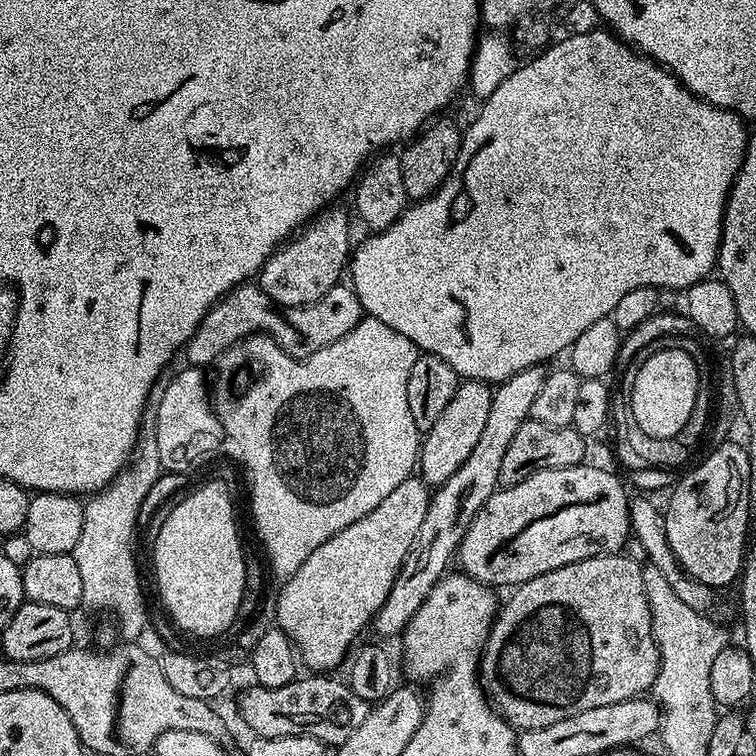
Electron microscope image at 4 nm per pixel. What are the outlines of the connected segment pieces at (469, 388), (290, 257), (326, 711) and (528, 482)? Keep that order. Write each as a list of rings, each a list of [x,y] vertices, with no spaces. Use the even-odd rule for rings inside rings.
[[[464,380],[457,388],[454,398],[438,417],[438,422],[423,433],[418,461],[418,475],[425,484],[439,486],[446,483],[454,470],[458,470],[470,458],[470,450],[478,443],[482,429],[486,427],[486,414],[490,414],[493,389],[478,380]]]
[[[336,206],[317,212],[299,232],[272,253],[258,273],[260,288],[272,299],[272,303],[284,310],[307,308],[318,302],[326,290],[341,283],[350,264],[348,229],[350,219]]]
[[[308,674],[305,680],[297,678],[277,688],[251,686],[240,696],[240,720],[256,738],[309,736],[321,740],[325,746],[339,746],[362,726],[370,704],[358,698],[343,679],[332,678],[328,674]]]
[[[591,462],[566,466],[562,470],[538,470],[530,474],[518,486],[500,488],[484,504],[482,510],[472,519],[466,534],[460,539],[458,558],[463,571],[478,582],[489,586],[512,584],[519,586],[538,578],[550,570],[570,566],[595,556],[611,556],[619,553],[620,548],[630,540],[631,510],[630,492],[612,472],[595,468]]]

